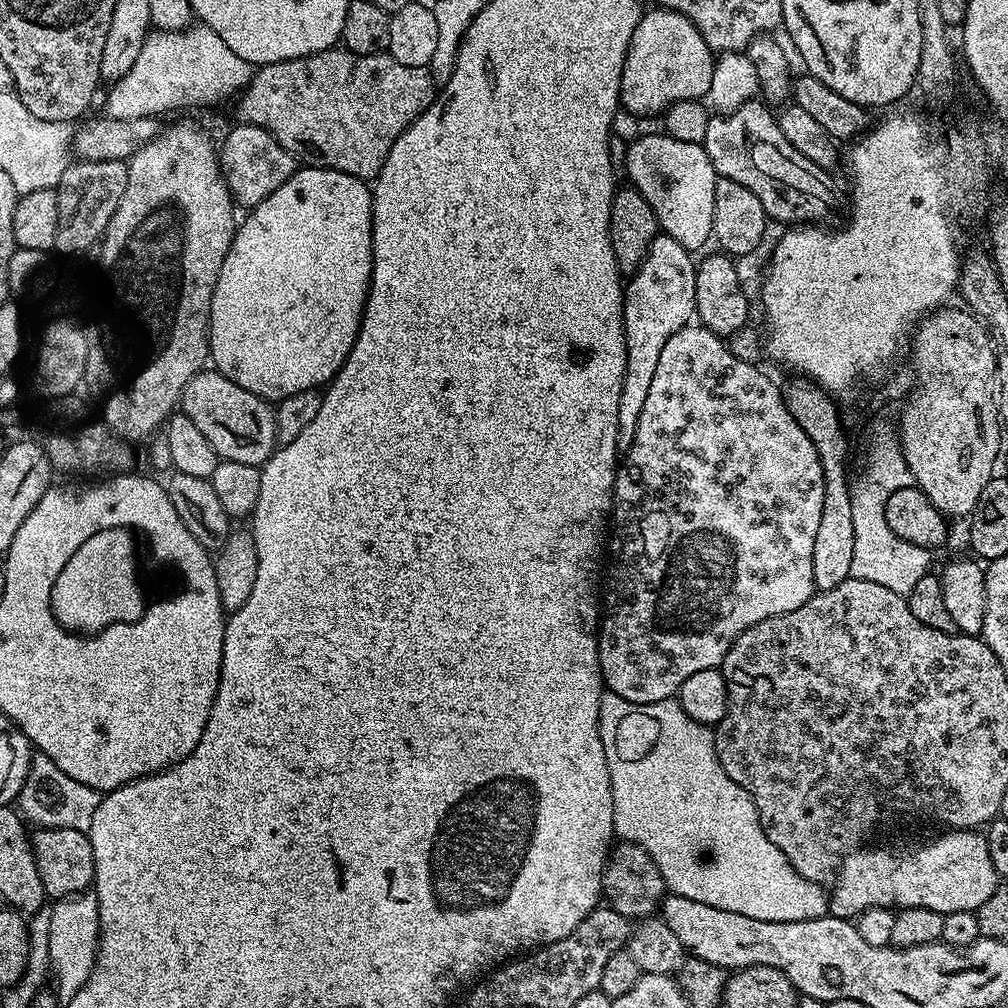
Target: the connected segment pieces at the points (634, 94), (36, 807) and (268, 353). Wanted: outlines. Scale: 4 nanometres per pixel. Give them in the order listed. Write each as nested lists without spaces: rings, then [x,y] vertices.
[[[657,6],[653,12],[652,9],[645,11],[634,30],[634,38],[630,38],[626,62],[622,66],[620,108],[639,118],[656,115],[659,117],[667,112],[674,102],[707,97],[715,69],[716,56],[712,47],[706,42],[706,38],[702,38],[698,26],[694,26],[694,22],[686,18],[686,14],[678,14],[669,8]]]
[[[33,751],[30,770],[18,797],[18,811],[32,826],[65,828],[88,833],[90,822],[94,822],[94,810],[98,810],[100,805],[100,797],[101,793],[90,786],[82,786],[82,782],[74,782],[70,774],[58,770],[58,766],[54,766],[54,762],[46,758],[46,754]]]
[[[304,166],[289,180],[282,182],[282,186],[278,186],[278,190],[270,194],[270,198],[263,200],[245,216],[248,217],[239,221],[236,233],[232,236],[232,245],[226,254],[226,262],[222,262],[222,270],[214,286],[214,298],[210,302],[210,364],[215,371],[230,378],[230,382],[242,386],[242,390],[250,390],[250,394],[261,396],[269,402],[279,402],[290,398],[290,394],[302,394],[302,390],[319,389],[331,382],[346,362],[358,338],[360,320],[364,317],[364,304],[368,301],[368,284],[372,281],[372,188],[365,181],[338,170]]]

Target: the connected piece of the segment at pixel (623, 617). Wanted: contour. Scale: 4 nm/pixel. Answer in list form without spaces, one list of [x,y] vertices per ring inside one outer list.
[[[689,323],[687,328],[678,330],[670,342],[666,342],[666,347],[662,349],[662,354],[658,357],[658,367],[654,373],[650,385],[650,391],[646,393],[646,402],[642,402],[642,414],[638,418],[636,428],[630,434],[632,445],[628,448],[628,457],[623,457],[622,467],[616,474],[616,486],[614,489],[614,523],[610,528],[610,560],[612,556],[612,565],[608,568],[608,592],[602,596],[602,623],[598,628],[598,639],[600,641],[600,673],[604,675],[605,689],[622,698],[626,702],[635,704],[649,704],[650,702],[662,702],[671,700],[680,691],[680,687],[692,674],[700,670],[719,669],[723,665],[728,651],[732,649],[732,643],[743,634],[750,626],[762,622],[766,618],[774,618],[778,614],[786,614],[790,610],[798,610],[817,591],[814,580],[814,538],[817,537],[818,526],[821,525],[822,508],[824,498],[824,478],[823,468],[820,465],[818,450],[811,444],[810,438],[806,436],[805,430],[794,420],[793,414],[787,409],[784,401],[784,393],[781,385],[776,385],[766,373],[763,367],[744,362],[742,358],[735,357],[728,349],[727,343],[721,337],[715,336],[711,330],[701,326],[699,323]]]

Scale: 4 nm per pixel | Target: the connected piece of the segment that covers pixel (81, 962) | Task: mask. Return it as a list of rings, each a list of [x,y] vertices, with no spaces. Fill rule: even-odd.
[[[79,893],[52,906],[50,922],[50,974],[54,991],[61,1003],[68,1003],[85,985],[96,961],[100,941],[100,915],[93,893]]]

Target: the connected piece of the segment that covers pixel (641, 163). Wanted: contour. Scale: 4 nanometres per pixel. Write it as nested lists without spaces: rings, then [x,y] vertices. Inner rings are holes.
[[[641,134],[625,147],[628,148],[624,152],[624,168],[628,171],[627,183],[637,188],[642,198],[646,198],[646,202],[650,202],[650,210],[654,210],[656,221],[660,223],[660,232],[674,238],[674,242],[682,242],[685,250],[696,254],[707,240],[713,239],[714,186],[718,177],[703,144],[678,142],[678,138],[673,136],[659,135]]]

